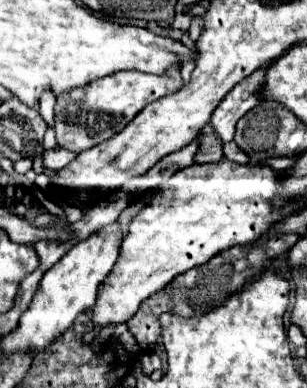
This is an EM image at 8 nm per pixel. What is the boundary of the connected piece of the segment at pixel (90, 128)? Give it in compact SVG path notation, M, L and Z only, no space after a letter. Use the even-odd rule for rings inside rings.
M172 65L164 71L164 75L144 75L138 71L118 71L96 79L84 87L74 87L72 91L64 91L64 95L56 97L54 107L54 129L56 141L60 147L70 151L86 151L112 135L120 133L148 103L176 93L184 87L180 65ZM90 121L98 121L100 125L90 125Z

